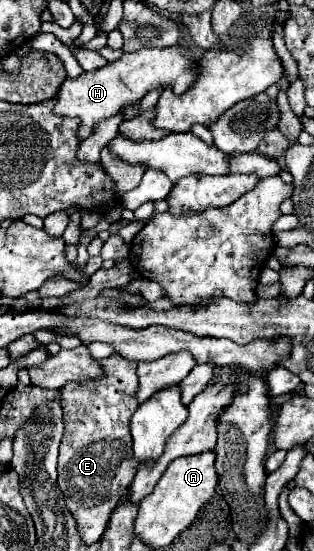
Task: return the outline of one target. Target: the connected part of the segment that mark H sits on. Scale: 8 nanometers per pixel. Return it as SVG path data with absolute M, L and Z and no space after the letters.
M170 46L170 48L144 48L132 54L122 54L116 62L102 66L100 70L94 72L84 72L80 78L72 80L66 78L60 86L58 92L58 102L54 106L54 112L60 116L76 116L80 118L80 130L78 136L84 140L86 136L92 134L94 126L104 120L110 118L118 112L122 112L124 108L138 104L150 90L158 88L158 86L172 86L176 94L186 92L192 82L196 80L196 70L194 66L194 58L190 56L190 52L186 48L180 46Z

